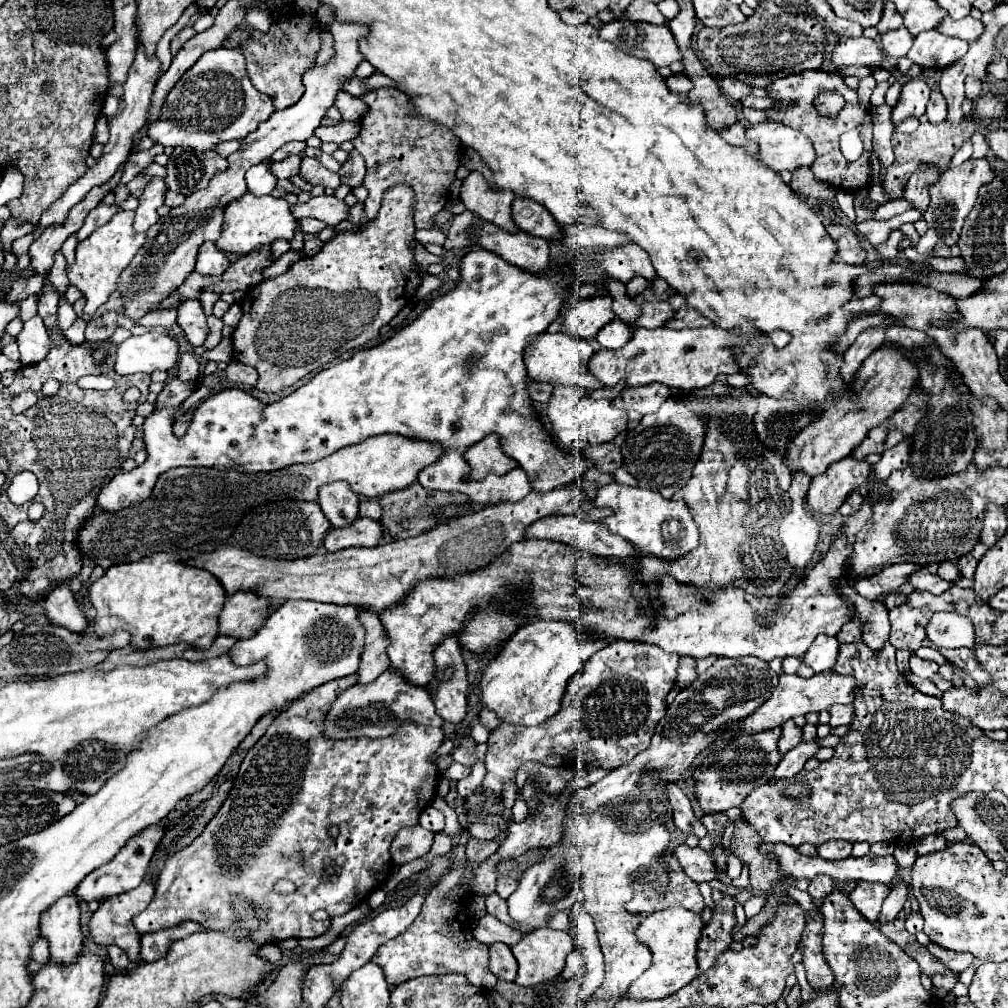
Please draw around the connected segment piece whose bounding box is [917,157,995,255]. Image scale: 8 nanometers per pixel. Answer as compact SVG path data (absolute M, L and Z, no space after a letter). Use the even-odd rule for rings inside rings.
M971 157L965 163L961 163L959 167L949 167L943 173L939 173L939 177L929 185L931 203L929 203L925 215L923 215L929 229L921 237L921 241L917 245L917 251L921 255L929 255L939 241L943 241L947 245L955 245L955 241L959 239L959 233L961 233L961 227L963 227L963 221L965 221L967 213L973 209L973 205L977 201L979 187L993 181L993 179L995 179L995 171L993 171L993 165L987 157L981 157L981 159Z

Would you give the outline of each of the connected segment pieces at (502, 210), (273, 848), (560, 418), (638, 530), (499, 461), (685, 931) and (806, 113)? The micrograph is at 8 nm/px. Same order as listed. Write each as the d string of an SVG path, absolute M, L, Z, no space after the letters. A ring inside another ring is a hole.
M471 171L461 185L461 201L463 205L479 215L481 219L495 223L497 227L515 233L517 225L511 219L511 203L515 193L511 191L495 191L479 171Z
M357 675L329 681L327 685L305 693L273 719L267 733L247 751L235 787L219 813L187 849L167 859L153 901L133 919L133 925L141 935L179 925L185 919L193 919L205 929L235 927L231 901L235 897L247 897L265 913L259 931L251 933L253 941L279 943L289 937L319 937L329 929L333 917L345 915L361 905L369 893L383 887L391 869L389 845L395 839L395 833L401 827L417 825L419 813L435 795L439 771L429 757L441 747L443 735L437 727L409 723L383 739L363 737L333 741L325 737L323 721L331 703L355 683ZM329 825L337 825L337 837L329 837ZM281 879L291 881L295 893L277 893L275 883ZM315 911L325 911L327 919L315 919Z
M621 381L615 387L601 387L601 389L585 389L579 385L555 387L547 405L547 417L553 425L553 433L559 439L559 443L563 447L583 451L589 445L613 441L623 429L627 429L627 411L617 409L611 403L623 387L625 381Z
M607 485L601 487L595 497L595 507L611 507L613 515L605 517L603 523L625 541L629 541L639 555L653 555L659 559L675 561L699 545L697 525L687 509L685 501L669 501L663 499L661 493L641 487L627 485Z
M487 435L479 443L471 445L471 449L467 449L463 457L471 465L471 477L475 481L481 481L489 473L505 475L517 467L517 463L503 453L497 435Z
M671 905L663 911L655 911L651 915L647 915L639 925L637 935L645 935L643 941L649 945L653 961L651 961L651 967L629 987L625 997L663 999L671 993L677 993L681 987L689 985L699 975L699 965L697 965L695 953L697 953L701 929L703 929L701 913L689 911L681 905Z
M807 71L807 75L793 75L793 77L787 77L787 79L779 79L769 87L769 97L779 101L777 107L767 111L769 119L783 121L785 125L805 133L813 141L813 147L817 149L817 163L811 165L811 171L815 173L817 179L833 183L837 189L845 189L845 191L859 191L863 187L869 187L869 157L871 157L871 151L873 151L873 147L871 147L871 139L873 139L871 113L859 107L857 91L849 89L843 83L841 75L825 73L825 71ZM825 91L837 91L845 97L845 105L839 111L837 119L825 119L813 107L813 99L817 97L817 93L825 93ZM859 125L863 127L859 133L861 133L865 151L859 157L859 161L847 161L839 151L839 135L847 129L859 129Z

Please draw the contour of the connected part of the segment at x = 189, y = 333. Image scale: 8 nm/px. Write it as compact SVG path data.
M187 299L183 301L183 305L179 305L177 309L177 323L183 329L187 341L197 347L203 345L205 337L207 337L207 317L203 313L203 307L197 299Z

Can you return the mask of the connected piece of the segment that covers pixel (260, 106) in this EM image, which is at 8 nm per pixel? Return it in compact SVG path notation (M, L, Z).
M211 49L185 73L167 95L159 121L149 125L149 137L163 147L193 147L211 151L225 141L243 141L261 121L271 117L271 99L257 91L245 71L245 57L239 49Z

